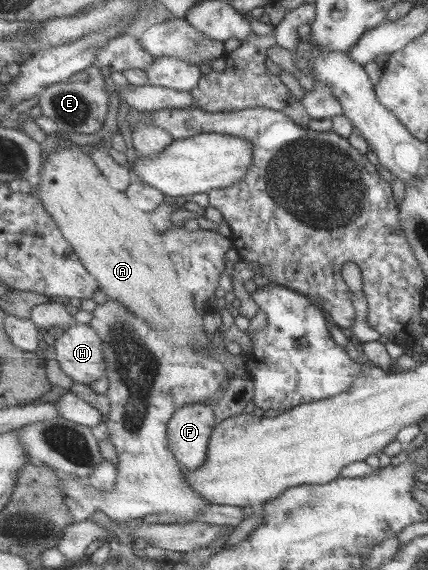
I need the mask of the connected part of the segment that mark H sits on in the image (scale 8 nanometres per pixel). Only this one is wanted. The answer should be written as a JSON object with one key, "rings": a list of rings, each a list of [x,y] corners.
{"rings":[[[73,323],[54,343],[56,360],[75,382],[92,384],[107,375],[103,341],[91,324]]]}

